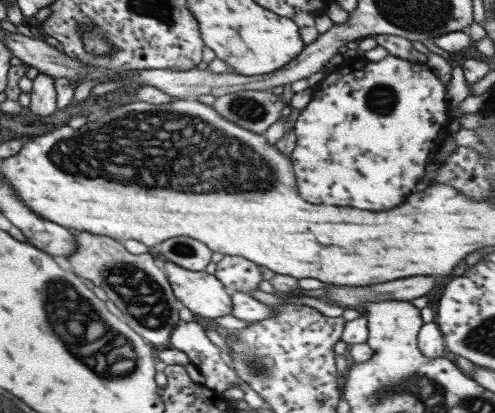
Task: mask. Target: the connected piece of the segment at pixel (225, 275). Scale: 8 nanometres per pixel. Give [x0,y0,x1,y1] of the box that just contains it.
[213,255,262,292]

